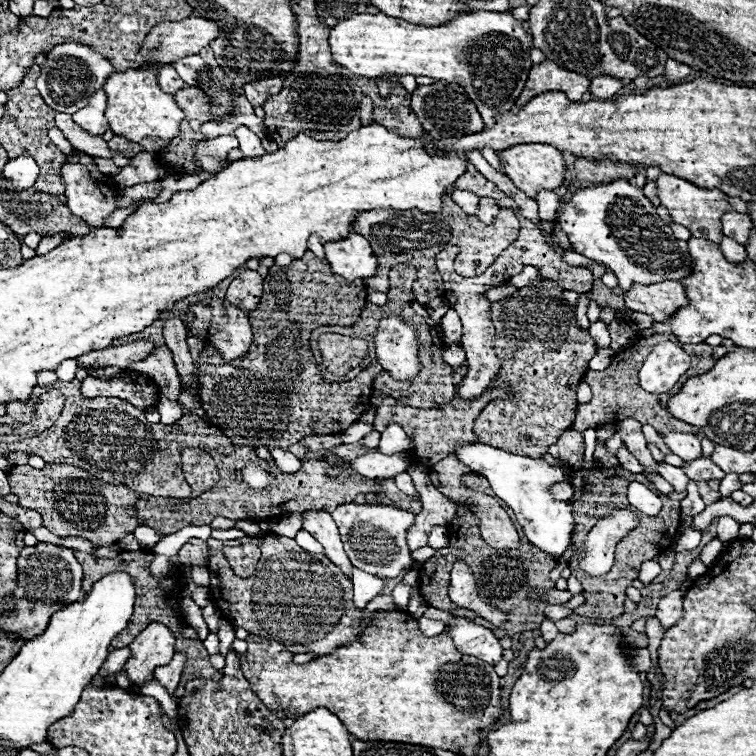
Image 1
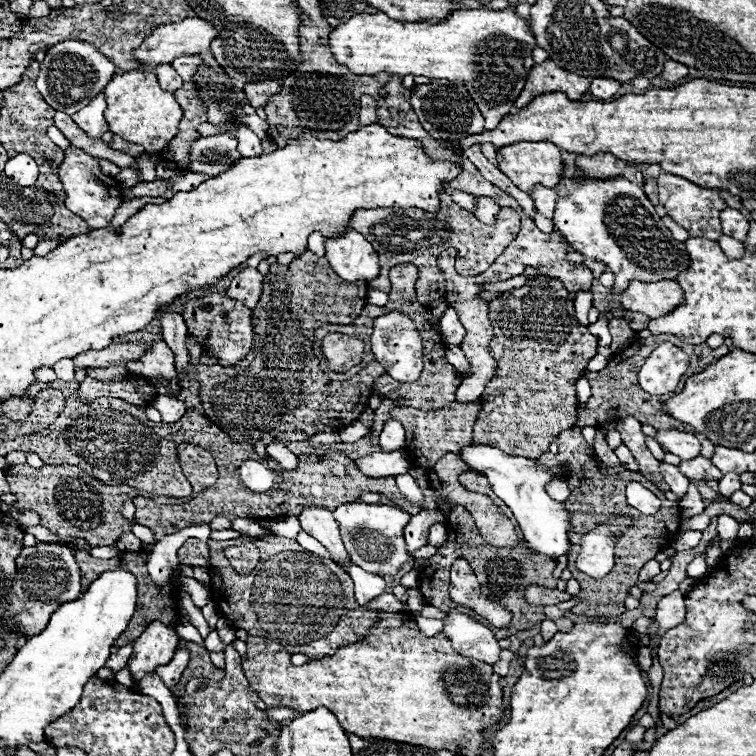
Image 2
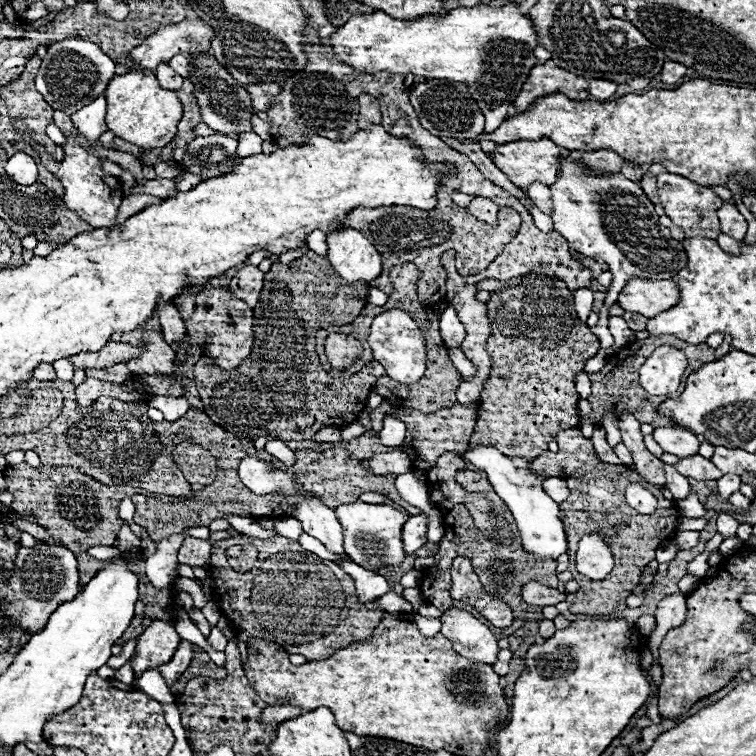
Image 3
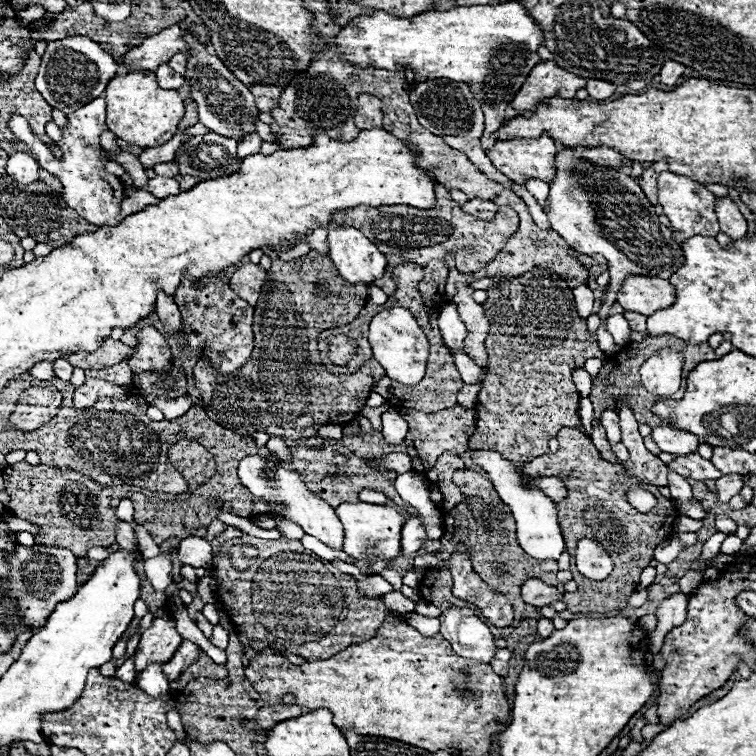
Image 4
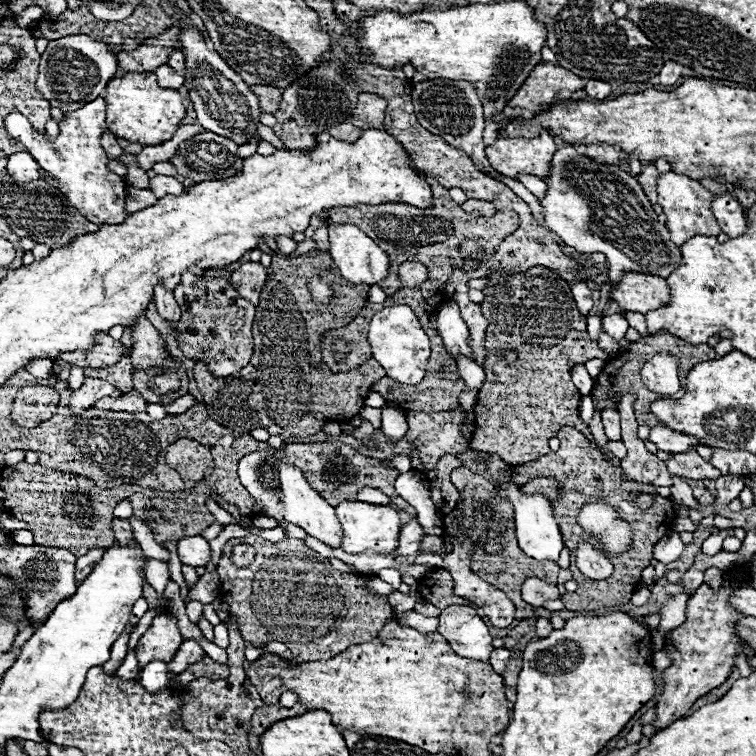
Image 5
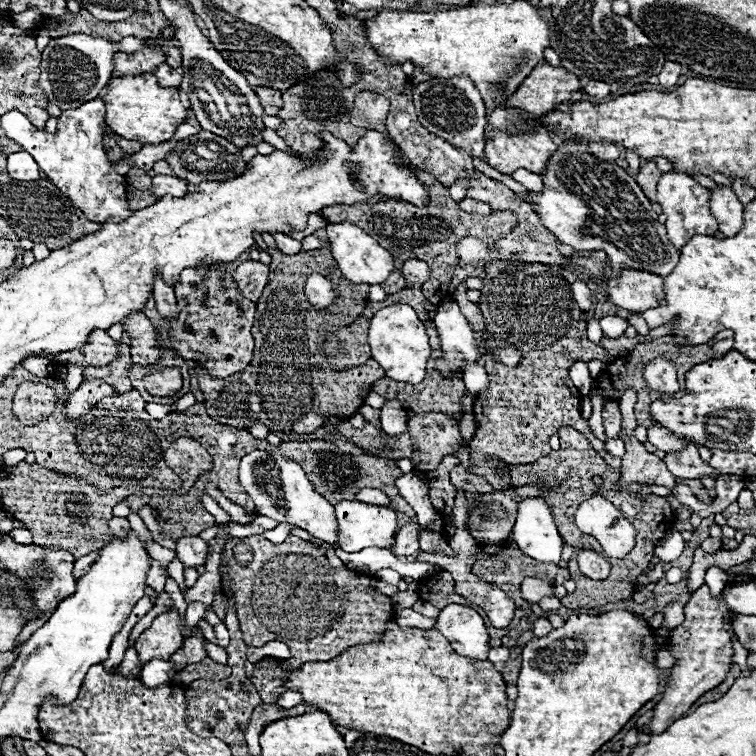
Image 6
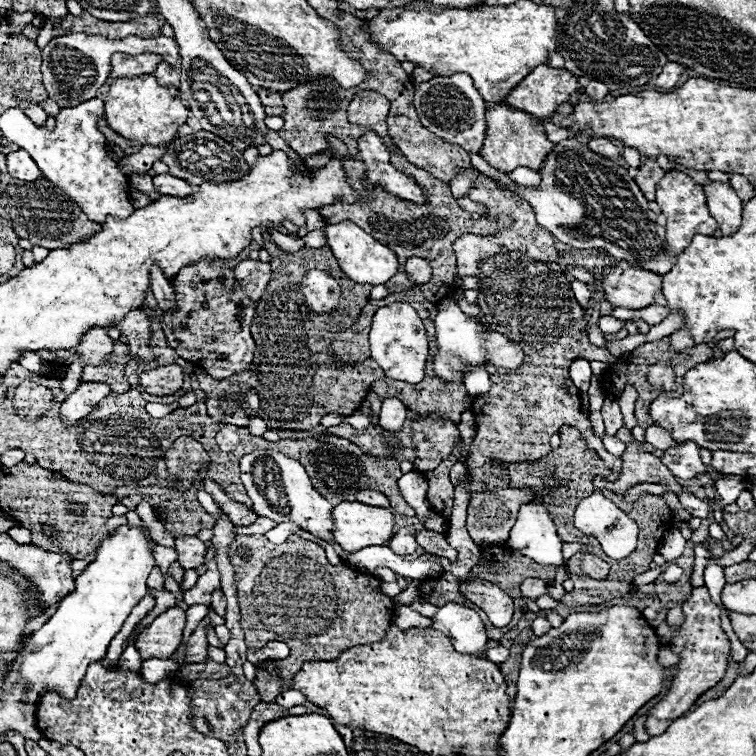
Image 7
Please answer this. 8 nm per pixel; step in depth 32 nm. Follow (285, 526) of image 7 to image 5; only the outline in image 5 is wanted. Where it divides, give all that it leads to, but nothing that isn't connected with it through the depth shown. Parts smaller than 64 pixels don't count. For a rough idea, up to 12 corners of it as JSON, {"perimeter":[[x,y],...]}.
{"perimeter":[[280,525],[269,530],[252,530],[252,534],[272,542],[286,537]]}

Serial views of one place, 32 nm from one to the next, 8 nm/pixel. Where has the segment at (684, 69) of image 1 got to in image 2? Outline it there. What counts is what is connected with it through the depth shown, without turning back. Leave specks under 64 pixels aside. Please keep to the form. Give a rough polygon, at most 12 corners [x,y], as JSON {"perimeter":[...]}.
{"perimeter":[[666,60],[662,78],[666,82],[676,82],[688,76],[684,64]]}

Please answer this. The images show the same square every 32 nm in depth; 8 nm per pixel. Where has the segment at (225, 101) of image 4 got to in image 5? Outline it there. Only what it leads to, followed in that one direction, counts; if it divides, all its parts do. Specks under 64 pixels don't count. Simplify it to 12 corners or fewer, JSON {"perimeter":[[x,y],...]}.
{"perimeter":[[178,14],[184,88],[198,124],[238,146],[258,138],[250,86]]}

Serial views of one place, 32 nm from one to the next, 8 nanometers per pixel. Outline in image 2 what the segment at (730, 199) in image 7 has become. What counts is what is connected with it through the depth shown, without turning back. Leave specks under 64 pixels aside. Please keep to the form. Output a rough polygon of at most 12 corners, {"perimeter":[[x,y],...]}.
{"perimeter":[[734,208],[720,212],[722,232],[744,242],[748,220]]}

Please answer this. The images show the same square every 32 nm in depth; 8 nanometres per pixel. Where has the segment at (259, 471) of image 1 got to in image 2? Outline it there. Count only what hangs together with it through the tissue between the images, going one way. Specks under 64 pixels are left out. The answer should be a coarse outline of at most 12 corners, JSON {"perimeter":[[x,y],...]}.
{"perimeter":[[258,460],[240,466],[252,492],[270,492],[284,484],[282,472]]}

